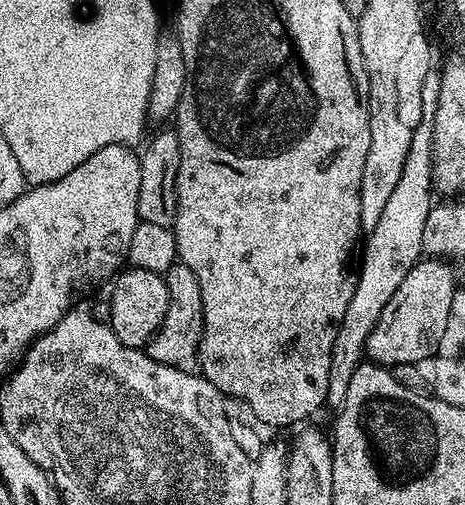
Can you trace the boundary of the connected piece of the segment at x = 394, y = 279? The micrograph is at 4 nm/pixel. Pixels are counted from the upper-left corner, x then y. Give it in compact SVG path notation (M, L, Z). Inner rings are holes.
M431 74L424 78L422 91L422 120L412 134L412 144L408 146L408 156L404 158L404 170L400 170L400 179L393 194L388 197L381 217L376 221L376 230L365 237L360 248L362 265L357 265L352 302L344 310L344 318L336 332L336 342L332 346L332 370L328 370L328 394L325 405L332 410L341 408L348 394L348 382L356 374L358 365L366 355L366 343L373 327L380 319L384 306L392 299L392 294L400 287L414 264L423 259L424 222L432 207L432 130L436 102L440 98L440 75Z

